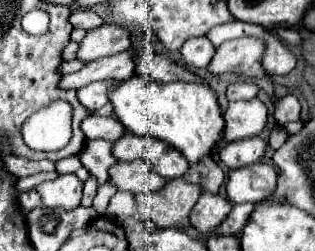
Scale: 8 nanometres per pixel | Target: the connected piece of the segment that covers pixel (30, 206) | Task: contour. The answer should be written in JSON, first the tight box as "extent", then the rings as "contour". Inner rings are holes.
{"extent":[17,190,40,212],"contour":[[[30,190],[30,192],[22,192],[20,196],[17,196],[18,204],[22,206],[24,212],[28,210],[34,210],[40,206],[40,194],[36,190]]]}

